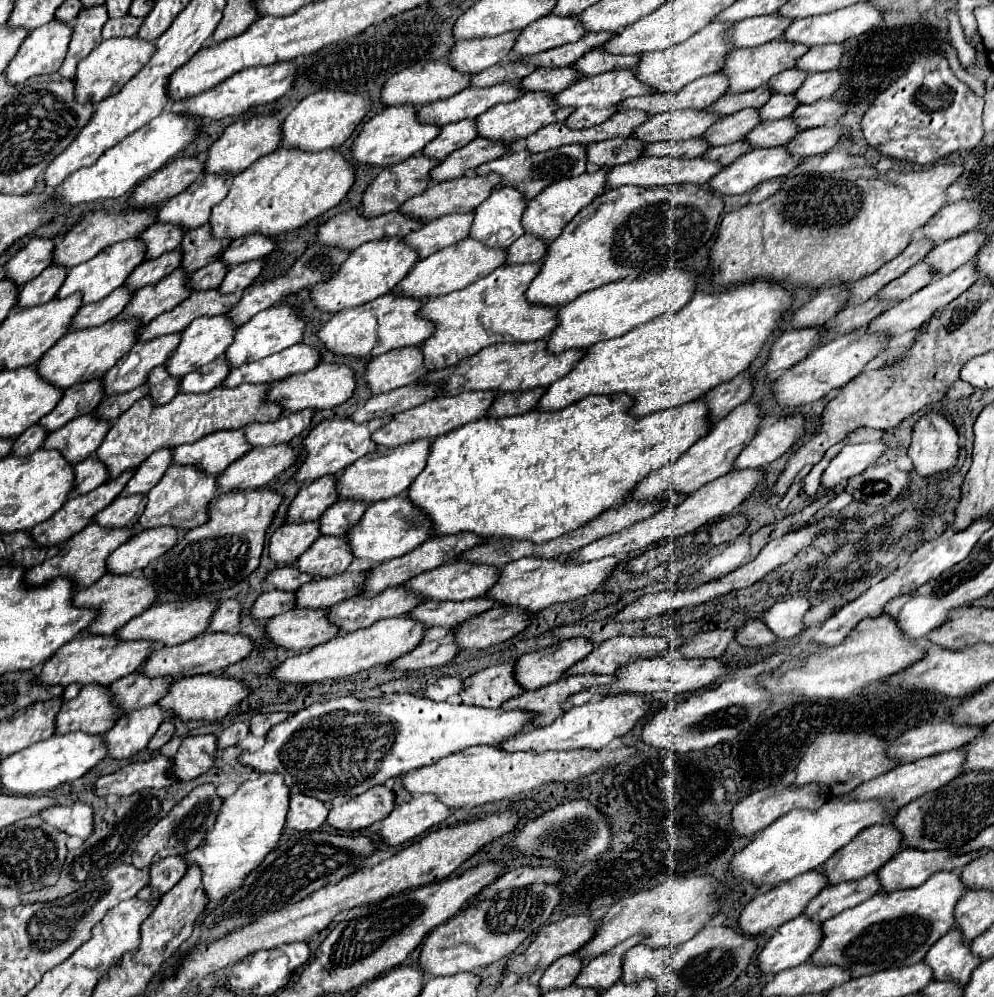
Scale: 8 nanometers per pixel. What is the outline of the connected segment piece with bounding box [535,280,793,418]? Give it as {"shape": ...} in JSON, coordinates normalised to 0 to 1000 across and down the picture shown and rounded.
{"shape":[[[762,281],[758,285],[747,285],[741,289],[735,289],[731,293],[721,295],[707,295],[701,293],[685,313],[679,315],[665,315],[657,321],[637,329],[635,333],[601,343],[599,347],[589,351],[589,357],[576,365],[574,373],[568,375],[564,381],[554,385],[548,395],[544,397],[538,411],[544,413],[558,413],[574,407],[576,403],[582,403],[595,395],[633,395],[637,399],[637,407],[633,409],[633,415],[639,419],[657,415],[665,409],[677,409],[685,407],[689,403],[697,403],[705,399],[711,391],[719,389],[725,383],[733,383],[743,373],[747,373],[764,355],[776,333],[780,331],[782,321],[788,313],[794,311],[798,305],[798,297],[786,287],[776,285],[770,281]]]}

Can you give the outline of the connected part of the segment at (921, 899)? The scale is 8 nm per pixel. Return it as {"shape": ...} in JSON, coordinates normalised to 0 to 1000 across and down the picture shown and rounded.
{"shape":[[[943,875],[919,893],[880,897],[864,909],[848,913],[826,927],[828,943],[814,965],[820,969],[846,969],[854,973],[856,981],[923,967],[931,961],[935,951],[957,933],[959,911],[969,897],[971,889],[963,875]]]}

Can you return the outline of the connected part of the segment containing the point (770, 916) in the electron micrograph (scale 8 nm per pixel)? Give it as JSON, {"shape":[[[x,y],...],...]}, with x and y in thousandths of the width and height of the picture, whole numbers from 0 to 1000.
{"shape":[[[826,873],[822,875],[810,875],[810,879],[802,879],[802,883],[794,883],[794,887],[786,887],[786,891],[778,891],[776,895],[768,895],[760,899],[745,915],[743,919],[743,931],[752,939],[764,939],[770,937],[776,931],[784,931],[786,927],[798,923],[802,917],[808,917],[812,905],[824,897],[824,893],[830,889],[830,879]]]}

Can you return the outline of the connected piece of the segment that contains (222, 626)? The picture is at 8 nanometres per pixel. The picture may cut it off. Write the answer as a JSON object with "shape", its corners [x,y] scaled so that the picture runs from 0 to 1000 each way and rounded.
{"shape":[[[228,602],[214,612],[214,618],[210,622],[210,634],[236,634],[240,628],[240,614],[242,608],[238,602]]]}

